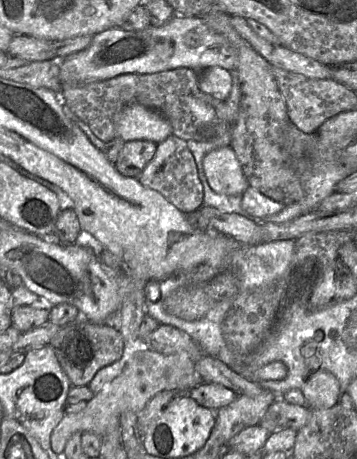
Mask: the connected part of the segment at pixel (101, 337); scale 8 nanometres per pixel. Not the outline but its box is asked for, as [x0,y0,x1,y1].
[49,320,125,386]

